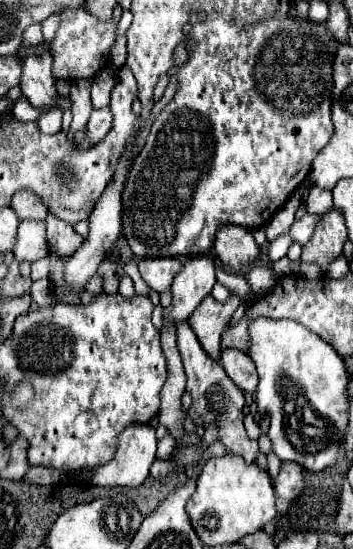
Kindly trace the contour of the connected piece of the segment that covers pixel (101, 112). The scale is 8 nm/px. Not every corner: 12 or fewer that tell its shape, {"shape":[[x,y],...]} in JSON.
{"shape":[[109,107],[91,111],[85,135],[99,143],[111,127]]}

